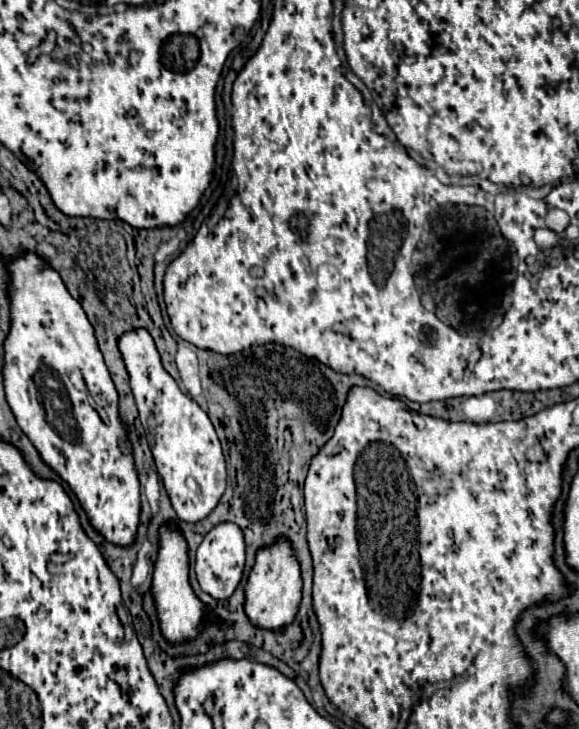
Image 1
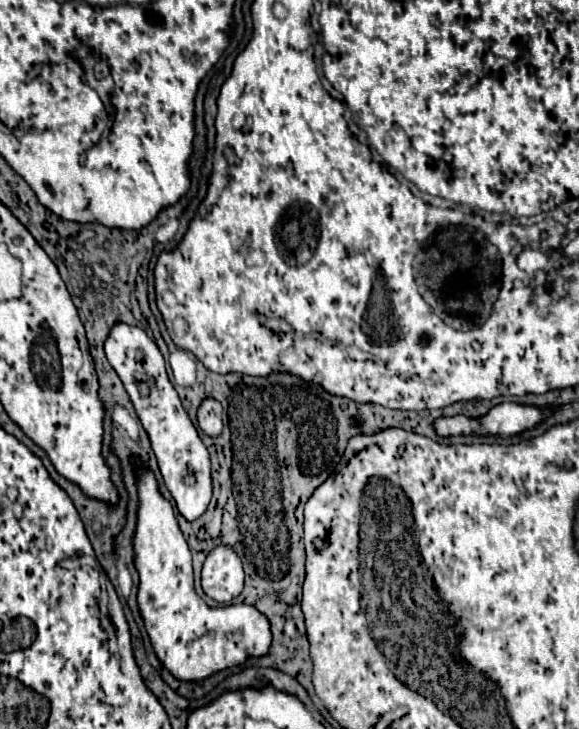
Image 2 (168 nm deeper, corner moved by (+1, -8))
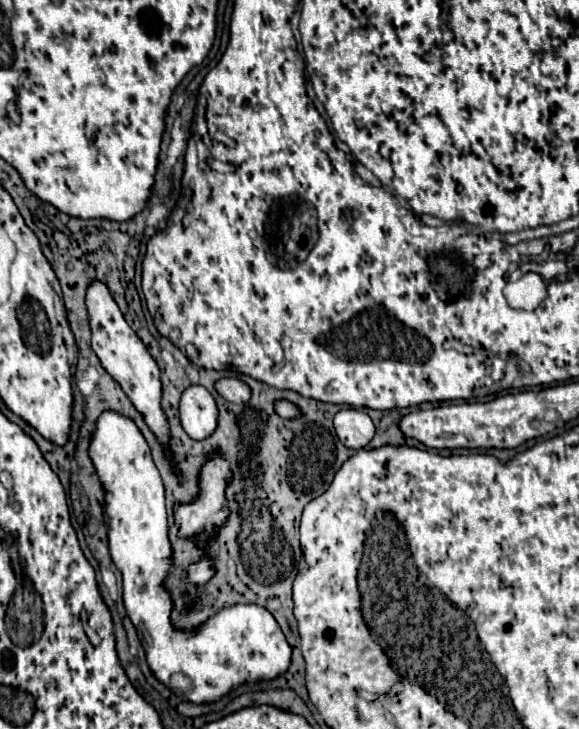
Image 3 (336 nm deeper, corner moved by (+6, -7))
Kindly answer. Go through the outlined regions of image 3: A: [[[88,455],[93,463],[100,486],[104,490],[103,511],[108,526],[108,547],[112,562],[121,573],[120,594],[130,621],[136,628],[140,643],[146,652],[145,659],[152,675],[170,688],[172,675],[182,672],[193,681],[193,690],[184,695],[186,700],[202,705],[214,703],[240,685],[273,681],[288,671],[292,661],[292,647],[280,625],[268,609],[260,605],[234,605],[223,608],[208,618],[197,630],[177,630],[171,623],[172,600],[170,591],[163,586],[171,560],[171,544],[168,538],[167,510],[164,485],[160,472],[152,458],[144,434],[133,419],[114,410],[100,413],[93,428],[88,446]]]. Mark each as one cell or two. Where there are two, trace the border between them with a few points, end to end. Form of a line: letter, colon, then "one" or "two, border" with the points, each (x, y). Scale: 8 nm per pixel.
A: one

